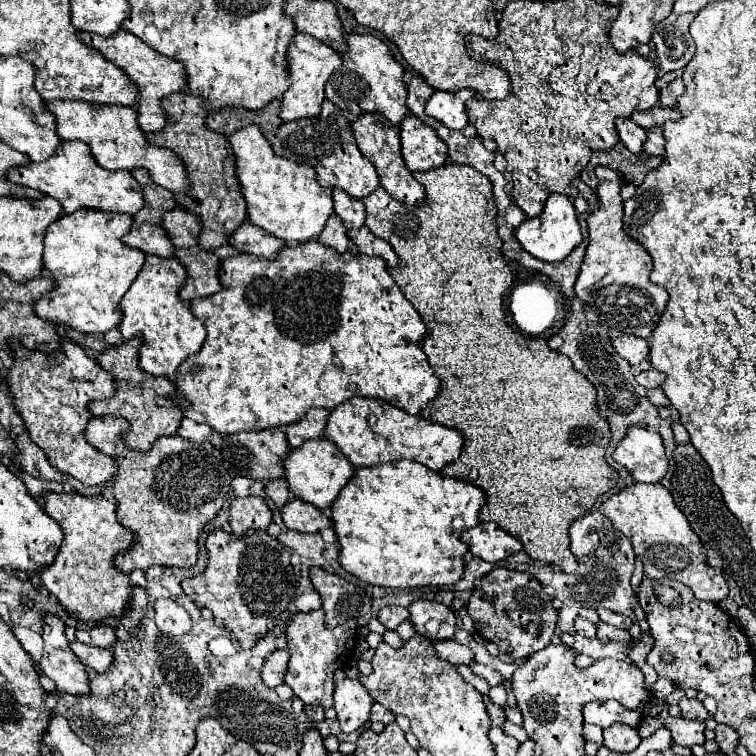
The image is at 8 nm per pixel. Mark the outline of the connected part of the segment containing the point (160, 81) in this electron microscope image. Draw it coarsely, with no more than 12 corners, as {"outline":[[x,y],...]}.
{"outline":[[126,30],[78,32],[138,86],[140,128],[164,128],[162,98],[184,90],[184,66]]}

